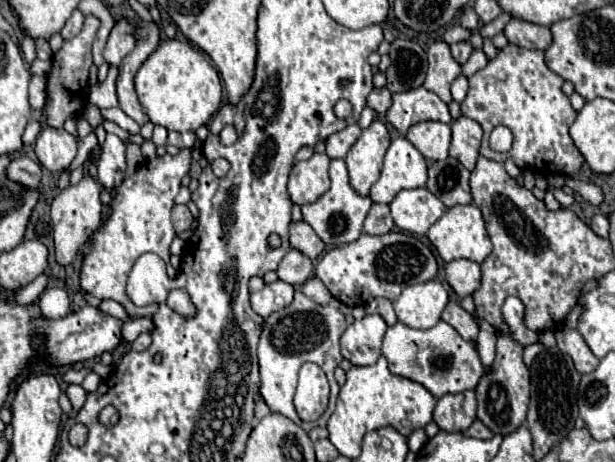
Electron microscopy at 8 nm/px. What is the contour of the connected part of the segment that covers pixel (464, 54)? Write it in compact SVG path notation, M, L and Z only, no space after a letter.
M459 41L459 43L453 43L453 45L451 45L451 53L453 53L455 61L461 63L461 65L469 59L471 51L473 51L473 45L471 45L469 41Z

